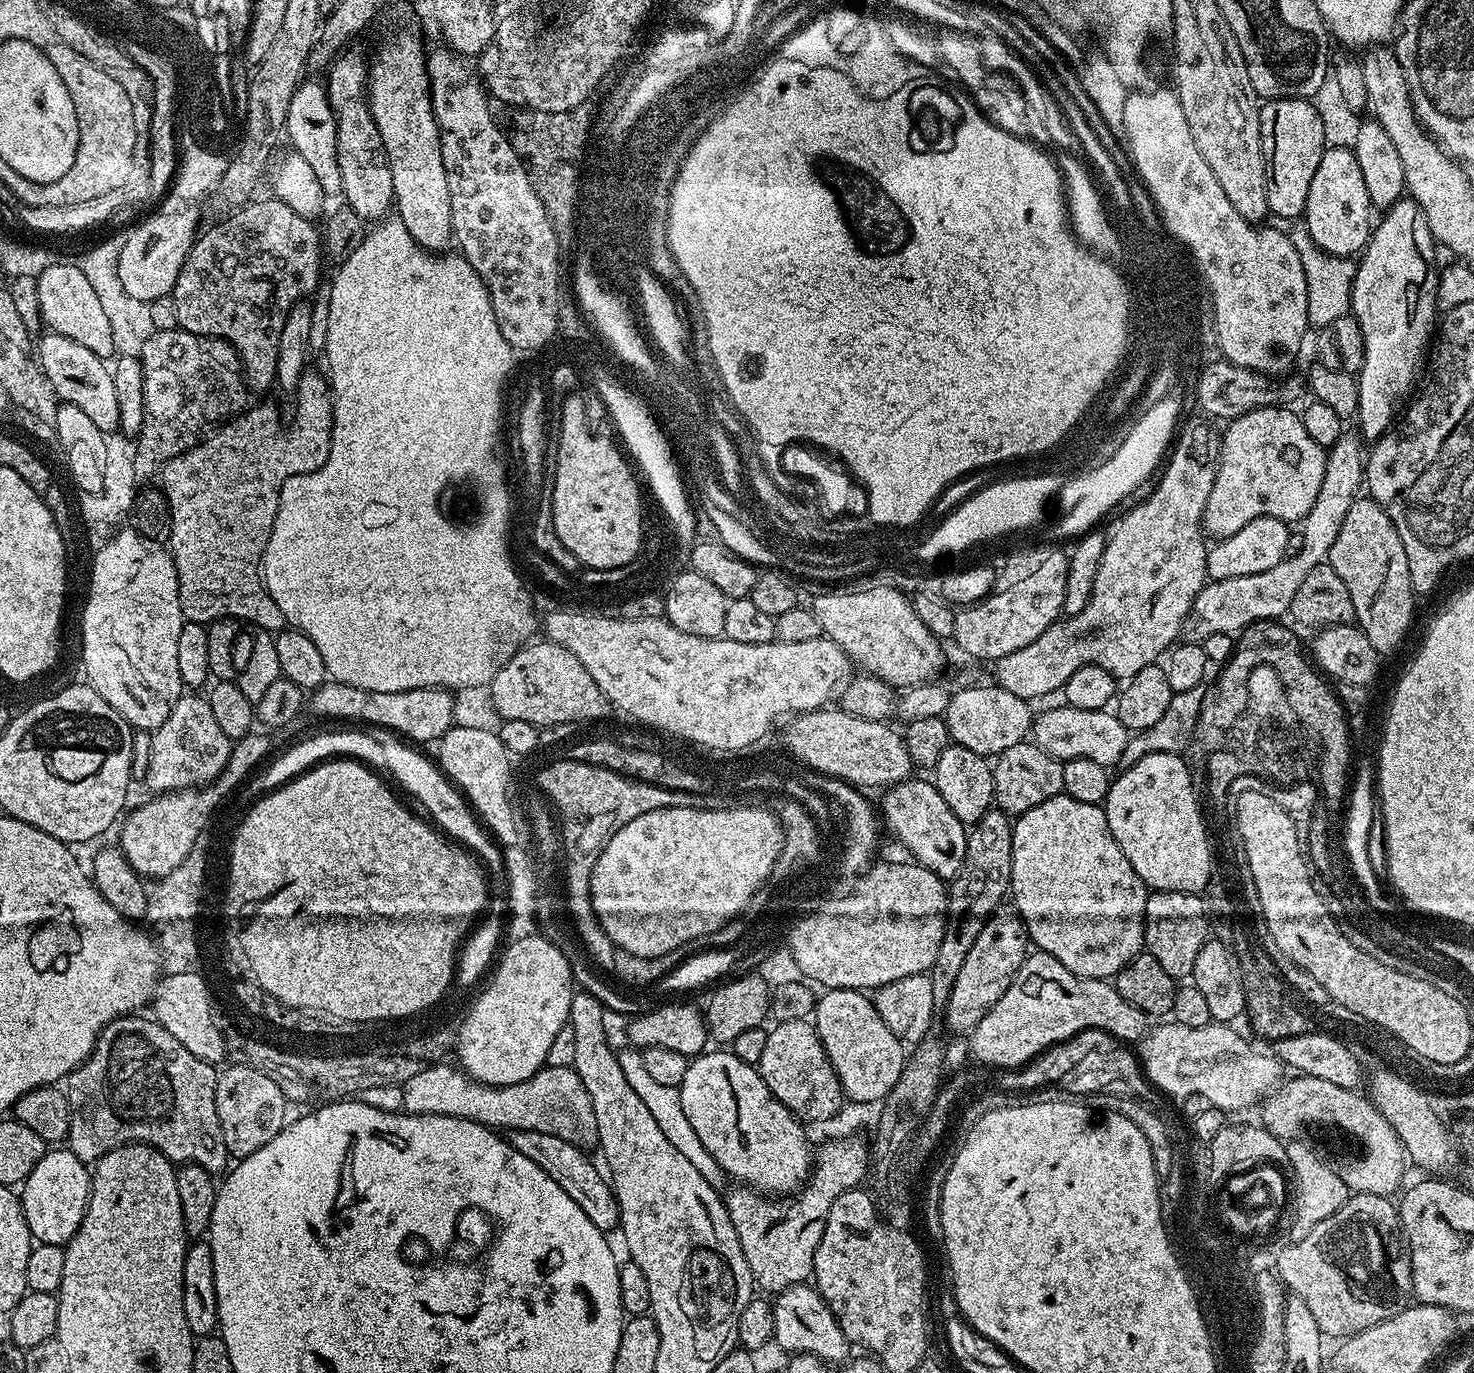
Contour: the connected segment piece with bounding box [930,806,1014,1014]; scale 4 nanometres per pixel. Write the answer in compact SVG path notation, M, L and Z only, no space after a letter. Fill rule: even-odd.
M993 806L977 824L971 825L966 842L966 854L962 870L951 881L948 888L948 920L944 923L944 941L938 946L938 958L934 958L930 969L934 986L934 1010L943 1013L944 1005L954 990L954 981L958 979L958 970L974 946L974 938L982 934L989 916L1001 907L1000 904L1010 892L1012 882L1012 826L1014 820L1007 812Z

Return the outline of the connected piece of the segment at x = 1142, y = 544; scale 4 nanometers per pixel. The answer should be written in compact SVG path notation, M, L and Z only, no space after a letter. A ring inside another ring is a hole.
M1188 424L1185 428L1183 425L1179 429L1174 444L1175 447L1171 449L1170 455L1167 457L1166 463L1159 473L1159 476L1161 475L1160 481L1158 481L1159 476L1155 481L1155 484L1157 483L1156 489L1152 493L1149 491L1143 500L1133 503L1133 508L1121 520L1114 521L1112 529L1107 529L1108 545L1102 554L1102 562L1098 564L1098 575L1094 578L1094 590L1092 591L1092 597L1088 605L1077 616L1061 618L1056 623L1051 624L1041 636L1034 638L1034 642L1030 642L1030 646L1022 646L1022 650L1014 650L1014 654L1006 654L1006 658L995 661L996 678L994 680L997 685L1026 701L1036 702L1039 696L1048 696L1051 692L1059 693L1070 678L1070 674L1074 674L1074 670L1078 670L1087 664L1102 666L1102 670L1106 670L1111 676L1115 676L1117 681L1127 682L1131 680L1134 674L1138 674L1138 670L1157 663L1181 639L1184 630L1184 619L1190 614L1190 606L1209 579L1207 574L1207 556L1210 548L1208 544L1204 545L1206 533L1202 525L1204 522L1204 511L1206 510L1206 498L1210 498L1210 490L1214 490L1216 465L1220 462L1220 436L1208 424Z

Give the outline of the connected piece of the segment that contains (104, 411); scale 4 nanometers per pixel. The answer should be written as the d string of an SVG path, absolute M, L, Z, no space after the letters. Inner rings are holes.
M49 331L47 335L35 341L34 352L57 397L78 406L101 432L115 433L119 429L117 393L114 391L112 368L106 363L105 357L94 354L94 350L86 350L86 346L74 342L74 338L66 338L54 331Z

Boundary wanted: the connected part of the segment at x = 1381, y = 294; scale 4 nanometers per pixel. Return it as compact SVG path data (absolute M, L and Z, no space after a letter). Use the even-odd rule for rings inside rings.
M1401 198L1381 216L1384 217L1381 220L1379 217L1373 227L1368 246L1356 265L1350 305L1364 343L1364 361L1358 369L1360 393L1355 419L1360 420L1359 435L1368 442L1379 440L1393 427L1402 405L1413 395L1412 383L1416 380L1428 335L1431 332L1433 335L1438 320L1438 244L1423 211L1413 199Z

